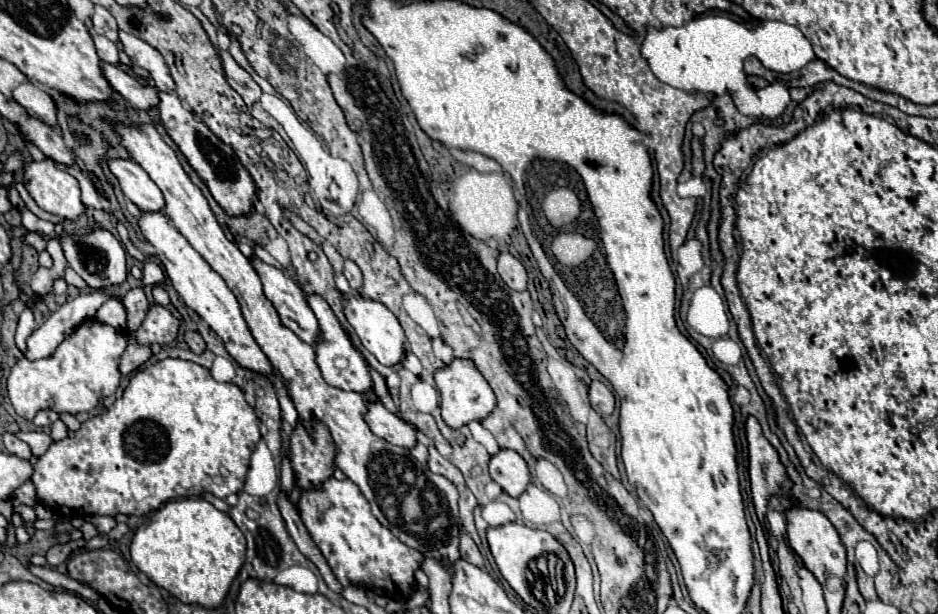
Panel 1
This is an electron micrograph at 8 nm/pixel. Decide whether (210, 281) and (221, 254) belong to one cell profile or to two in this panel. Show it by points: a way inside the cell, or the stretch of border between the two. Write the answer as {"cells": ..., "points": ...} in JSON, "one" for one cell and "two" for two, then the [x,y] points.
{"cells":"two","points":[[186,238],[192,245],[192,248],[208,262],[210,268],[224,279],[228,288],[232,290],[234,296],[238,299],[240,308]]}

